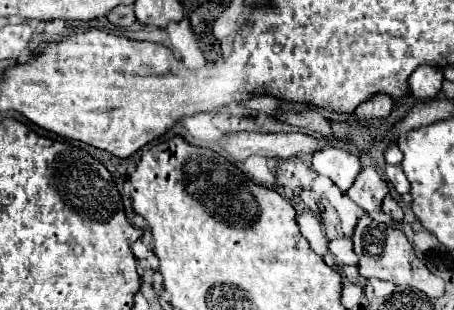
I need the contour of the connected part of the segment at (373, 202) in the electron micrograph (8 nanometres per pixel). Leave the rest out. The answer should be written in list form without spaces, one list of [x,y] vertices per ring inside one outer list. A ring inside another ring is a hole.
[[[364,167],[348,189],[348,197],[366,213],[378,213],[382,199],[388,195],[388,185],[374,167]]]

